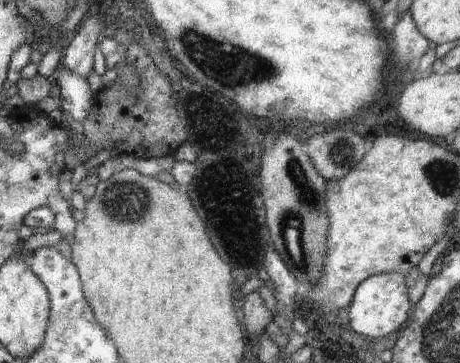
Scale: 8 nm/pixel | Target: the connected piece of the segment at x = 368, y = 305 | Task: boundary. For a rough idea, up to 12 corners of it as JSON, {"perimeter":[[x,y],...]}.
{"perimeter":[[405,276],[363,280],[349,306],[356,332],[378,339],[412,311]]}

